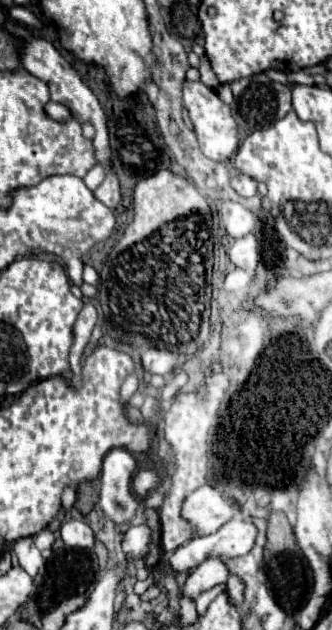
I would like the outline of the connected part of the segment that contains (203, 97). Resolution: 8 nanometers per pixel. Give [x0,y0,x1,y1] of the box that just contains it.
[184,81,238,161]

